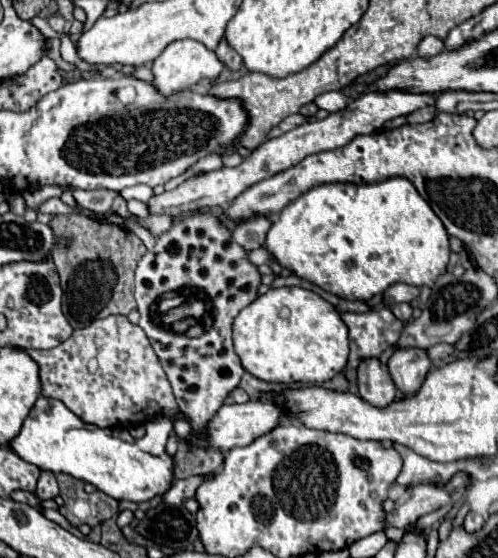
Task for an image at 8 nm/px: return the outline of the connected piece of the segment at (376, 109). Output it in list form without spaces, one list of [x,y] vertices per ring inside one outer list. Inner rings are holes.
[[[366,93],[354,101],[350,101],[344,109],[330,113],[326,119],[316,123],[304,123],[280,137],[268,139],[260,143],[248,157],[242,159],[238,167],[220,167],[216,171],[198,173],[186,181],[182,181],[176,189],[164,191],[160,195],[152,195],[146,201],[146,207],[150,215],[170,215],[170,217],[182,217],[196,213],[200,209],[210,207],[222,207],[228,205],[234,197],[238,197],[244,189],[252,187],[254,183],[268,179],[280,171],[286,171],[294,165],[298,165],[304,157],[320,151],[330,151],[348,145],[356,135],[370,135],[374,131],[380,131],[382,125],[398,115],[408,115],[416,109],[434,105],[434,97],[414,97],[414,93]]]

